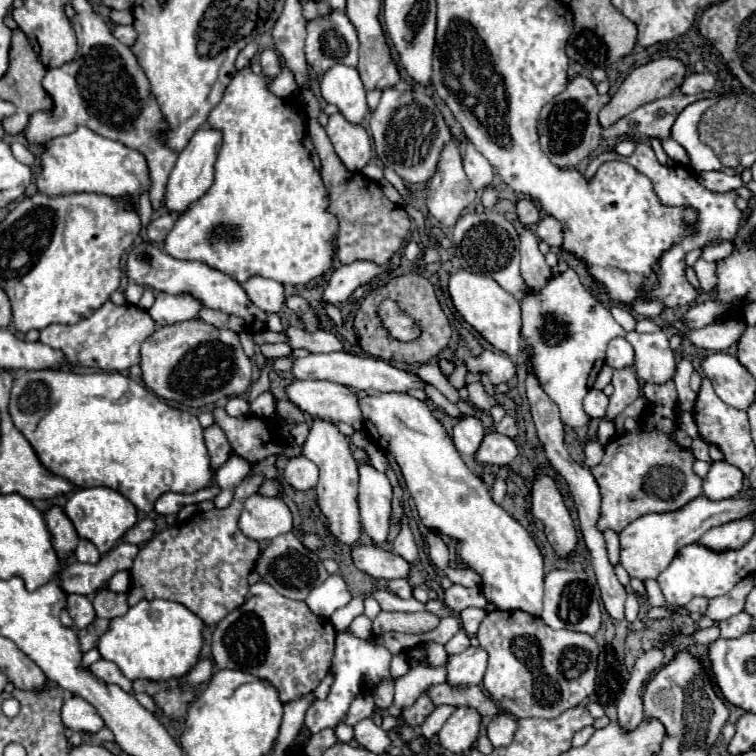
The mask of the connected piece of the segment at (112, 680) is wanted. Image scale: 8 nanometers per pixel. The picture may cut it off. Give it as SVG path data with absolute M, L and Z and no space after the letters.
M98 660L90 666L90 672L98 678L102 678L104 682L108 684L116 684L120 686L124 692L130 692L132 690L132 682L120 672L120 668L114 664L114 662L108 662L108 660Z

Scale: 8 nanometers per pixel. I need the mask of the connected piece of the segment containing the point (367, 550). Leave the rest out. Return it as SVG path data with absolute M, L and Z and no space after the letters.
M356 544L352 548L352 562L358 570L370 574L372 578L404 578L410 572L410 566L400 556L380 548L380 546L366 546Z

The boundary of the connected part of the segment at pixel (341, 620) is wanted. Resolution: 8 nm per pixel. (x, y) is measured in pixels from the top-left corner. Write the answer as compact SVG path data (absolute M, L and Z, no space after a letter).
M358 596L358 598L352 598L352 602L346 604L344 608L338 608L338 610L330 616L330 620L334 622L334 628L336 628L336 630L348 628L350 622L352 622L356 616L360 616L360 614L364 612L362 602L364 602L364 596Z

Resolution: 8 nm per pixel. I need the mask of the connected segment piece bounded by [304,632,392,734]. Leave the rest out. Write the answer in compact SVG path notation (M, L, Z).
M338 632L336 634L336 652L334 652L334 660L332 660L332 672L334 672L334 684L328 692L326 700L316 700L307 710L304 719L305 727L316 734L324 728L336 728L336 724L340 724L348 712L348 706L352 702L352 698L364 688L364 680L374 680L376 684L382 678L390 678L388 672L388 664L390 664L390 652L382 646L372 644L370 640L362 640L356 638L348 632Z

